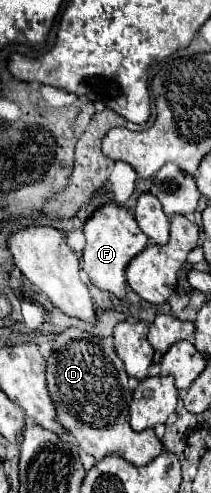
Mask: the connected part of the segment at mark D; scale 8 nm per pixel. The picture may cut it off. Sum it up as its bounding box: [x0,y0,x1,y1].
[46,329,164,467]

